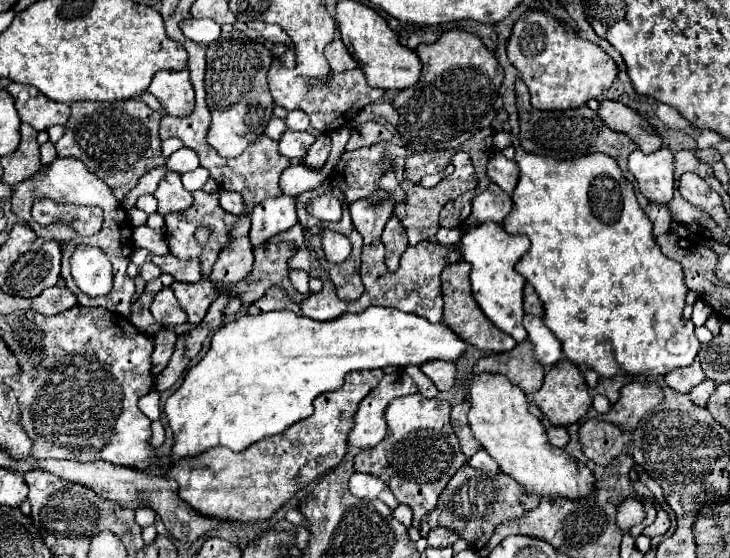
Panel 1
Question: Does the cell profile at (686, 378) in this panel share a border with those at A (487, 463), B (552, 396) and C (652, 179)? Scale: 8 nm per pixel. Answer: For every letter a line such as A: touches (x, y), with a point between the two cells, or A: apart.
A: apart
B: apart
C: apart

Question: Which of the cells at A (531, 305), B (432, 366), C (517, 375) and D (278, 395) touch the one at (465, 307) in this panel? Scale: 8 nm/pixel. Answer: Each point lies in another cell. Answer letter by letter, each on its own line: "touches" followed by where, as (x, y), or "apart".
A: apart
B: apart
C: touches (510, 349)
D: touches (456, 333)

